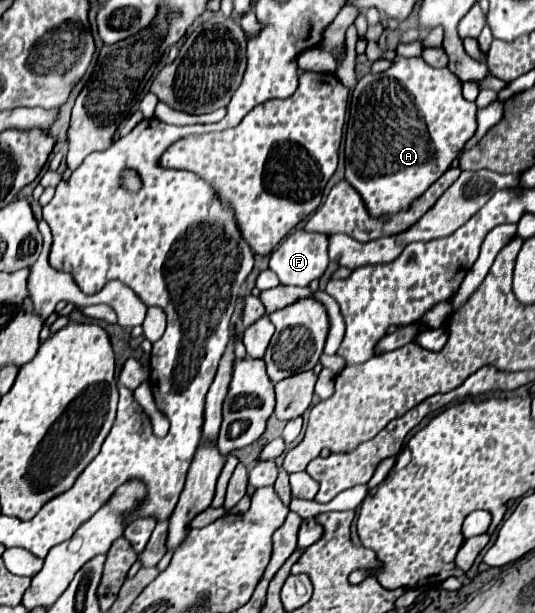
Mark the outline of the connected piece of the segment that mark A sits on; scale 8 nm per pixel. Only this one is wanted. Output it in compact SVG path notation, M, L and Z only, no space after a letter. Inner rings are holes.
M397 58L395 64L381 72L381 74L365 74L357 86L353 88L353 94L351 94L351 106L349 106L349 122L347 122L347 134L345 134L345 180L359 192L359 196L363 198L363 204L367 208L367 212L373 216L373 218L379 218L379 216L385 216L385 214L397 214L397 212L403 212L407 210L417 198L421 198L421 194L439 178L443 176L453 160L461 154L465 142L475 134L477 130L477 106L475 102L467 102L461 94L461 80L457 76L453 76L447 68L431 68L423 58Z

